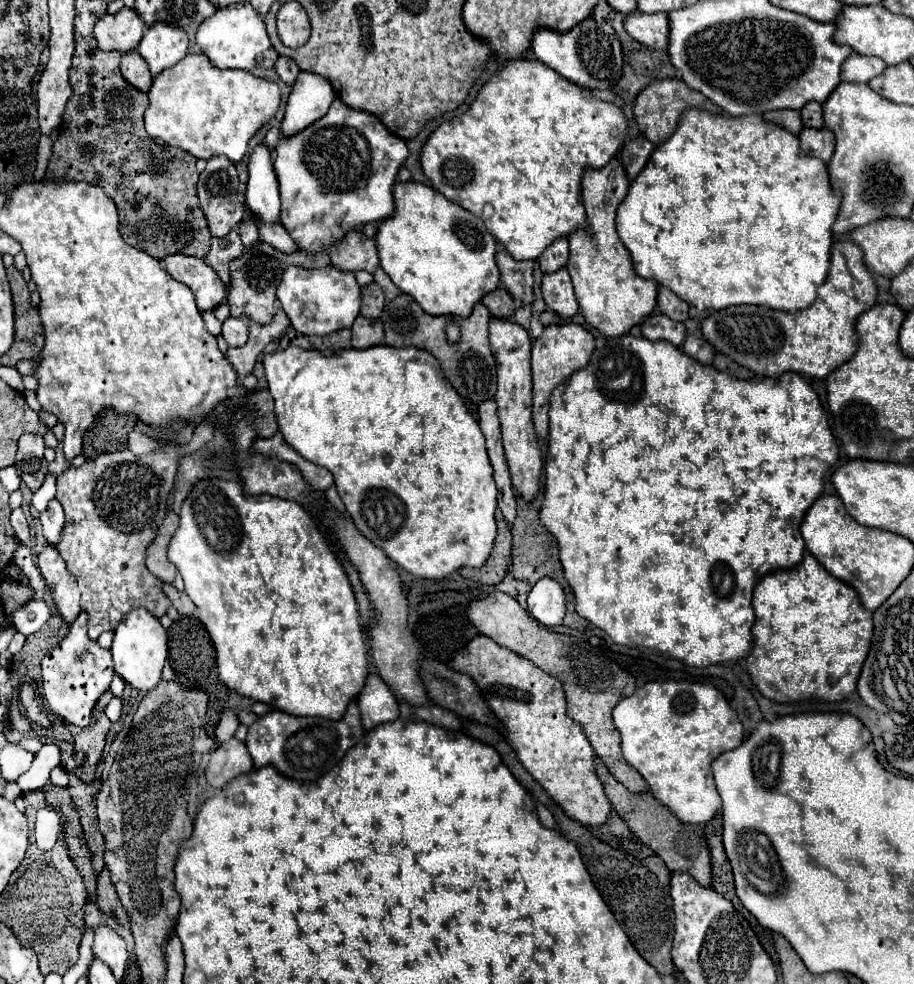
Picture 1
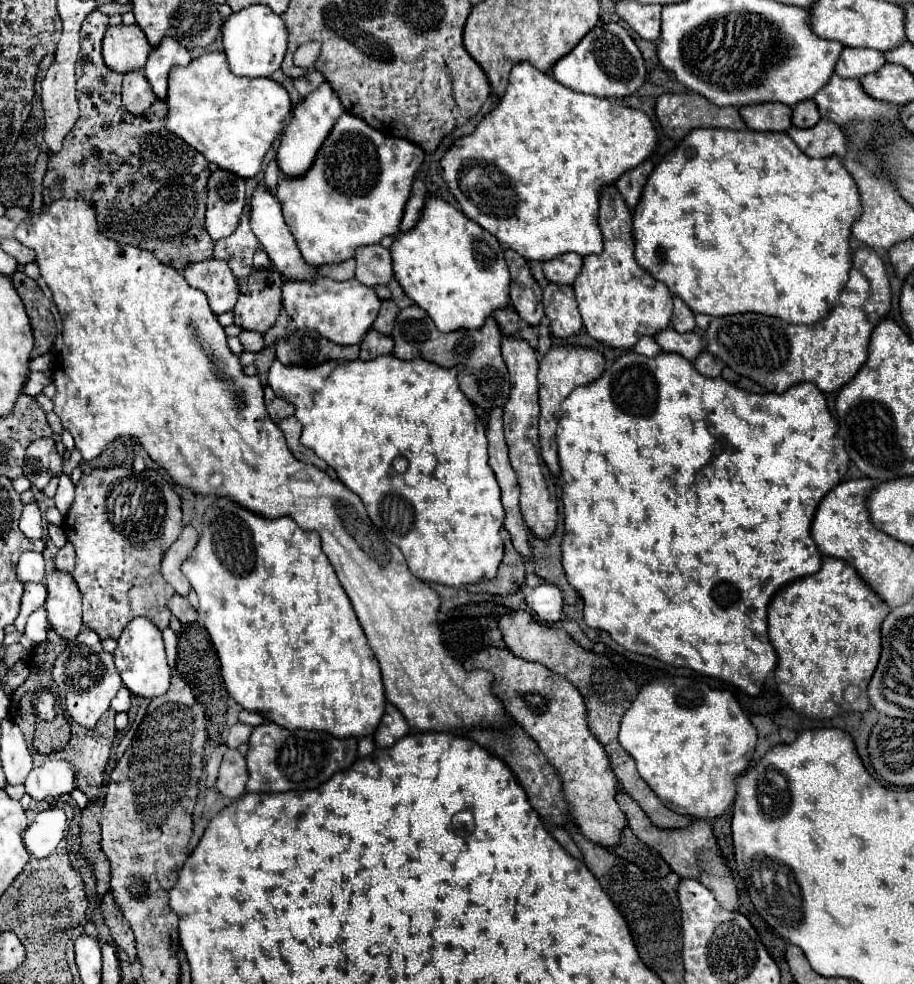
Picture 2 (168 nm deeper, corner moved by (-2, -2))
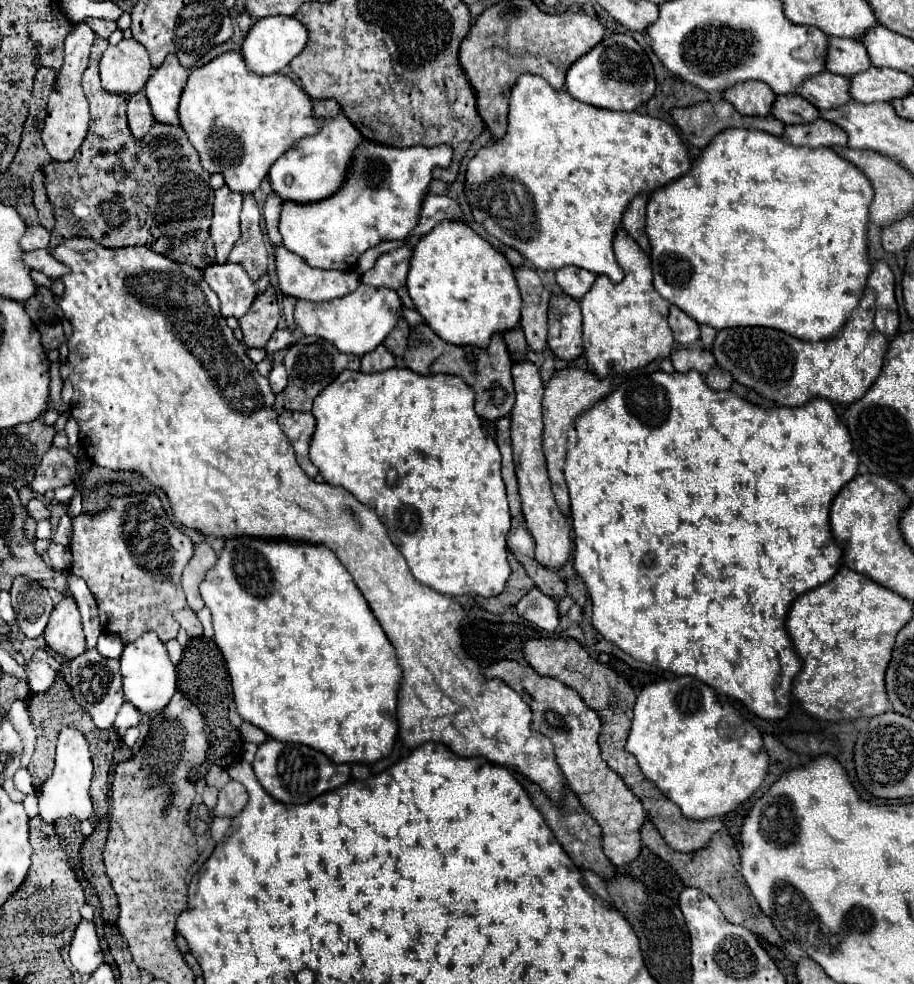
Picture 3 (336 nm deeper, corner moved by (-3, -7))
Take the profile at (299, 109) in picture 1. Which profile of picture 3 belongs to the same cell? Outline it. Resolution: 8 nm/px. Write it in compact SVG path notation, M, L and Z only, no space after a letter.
M341 114L337 118L323 120L321 132L317 132L315 136L305 136L303 140L297 140L271 166L271 172L269 172L271 190L283 202L291 200L297 204L323 200L331 196L331 192L339 192L339 186L343 186L343 180L347 178L347 168L351 166L351 160L361 144L363 144L363 136L359 134L359 130L353 128L347 116Z

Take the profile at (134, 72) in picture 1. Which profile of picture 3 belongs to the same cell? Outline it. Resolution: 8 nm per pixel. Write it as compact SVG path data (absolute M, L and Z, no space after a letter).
M143 92L129 98L127 120L129 120L129 130L135 136L135 140L141 140L149 132L151 124L155 122L149 108L149 100L147 96L143 96Z

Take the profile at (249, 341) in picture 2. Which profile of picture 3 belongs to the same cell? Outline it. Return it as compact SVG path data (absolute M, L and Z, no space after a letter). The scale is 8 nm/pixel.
M285 328L285 330L275 330L273 336L271 336L271 340L269 340L269 344L265 346L265 350L267 350L267 354L273 354L273 352L277 352L277 350L289 348L289 344L293 344L293 342L295 342L293 330L289 330L289 328Z

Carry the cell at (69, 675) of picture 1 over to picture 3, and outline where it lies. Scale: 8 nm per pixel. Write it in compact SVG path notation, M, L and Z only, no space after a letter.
M87 650L83 656L65 662L65 680L75 696L75 700L91 714L97 728L111 728L119 708L123 706L123 690L121 690L121 670L119 660L103 658L97 650Z

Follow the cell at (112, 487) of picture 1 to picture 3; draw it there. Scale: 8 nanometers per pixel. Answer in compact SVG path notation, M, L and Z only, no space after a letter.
M131 494L111 498L109 510L95 516L73 518L71 572L81 576L97 600L105 632L121 636L123 644L153 630L161 642L177 636L179 624L173 612L187 606L181 588L181 572L193 556L193 542L167 518L155 494Z

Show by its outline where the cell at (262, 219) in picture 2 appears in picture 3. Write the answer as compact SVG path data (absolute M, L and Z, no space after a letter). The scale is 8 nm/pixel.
M277 248L275 252L277 256L277 276L279 276L279 288L283 294L299 298L299 300L311 300L311 302L319 302L319 300L333 300L339 296L345 296L349 292L353 292L361 278L357 272L341 272L341 270L313 270L311 266L307 266L305 260L301 260L299 256L295 256L293 252L289 252L287 248Z

